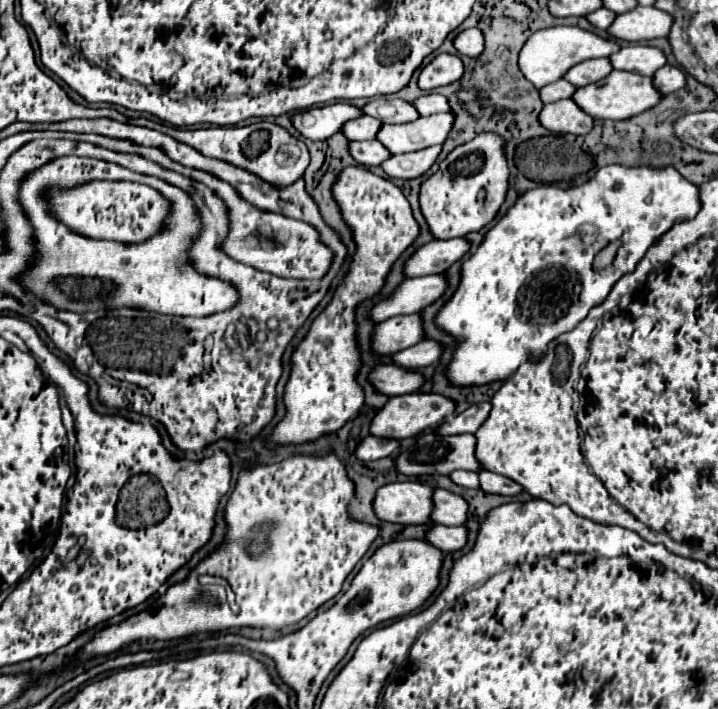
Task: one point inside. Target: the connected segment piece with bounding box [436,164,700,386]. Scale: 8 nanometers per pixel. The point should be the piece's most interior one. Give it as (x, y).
(531, 279)

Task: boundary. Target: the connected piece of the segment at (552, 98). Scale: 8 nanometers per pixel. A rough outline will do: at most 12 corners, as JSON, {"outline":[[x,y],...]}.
{"outline":[[558,80],[540,88],[544,104],[572,98],[576,86]]}

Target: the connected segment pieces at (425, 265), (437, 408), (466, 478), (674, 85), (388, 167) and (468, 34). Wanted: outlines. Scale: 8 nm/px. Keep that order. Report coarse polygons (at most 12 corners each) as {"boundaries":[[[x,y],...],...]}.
{"boundaries":[[[466,238],[432,240],[404,266],[408,278],[446,272],[470,250]],[[442,394],[392,396],[370,422],[380,438],[412,438],[456,410]],[[456,470],[450,478],[464,488],[480,488],[478,472]],[[662,66],[654,86],[662,94],[682,90],[686,74],[678,66]],[[442,146],[398,154],[382,162],[390,178],[426,174]],[[478,28],[456,36],[454,46],[462,56],[478,58],[484,36]]]}

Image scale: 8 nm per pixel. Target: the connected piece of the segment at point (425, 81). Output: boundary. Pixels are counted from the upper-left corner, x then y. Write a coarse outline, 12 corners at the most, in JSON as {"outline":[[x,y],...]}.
{"outline":[[438,54],[422,68],[418,86],[434,90],[460,80],[458,56]]}

